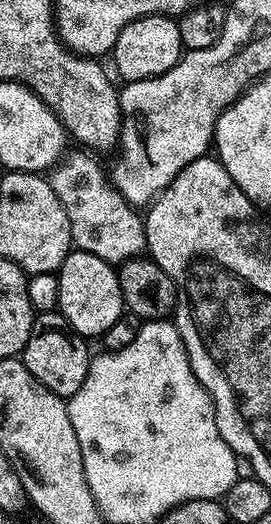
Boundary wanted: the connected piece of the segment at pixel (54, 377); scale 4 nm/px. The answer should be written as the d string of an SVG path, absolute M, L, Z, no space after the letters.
M59 310L41 312L33 319L30 338L24 347L22 359L26 370L30 370L30 374L34 374L38 382L42 382L42 386L67 398L77 392L82 382L86 382L90 359L88 344L89 341L73 330L68 319Z

